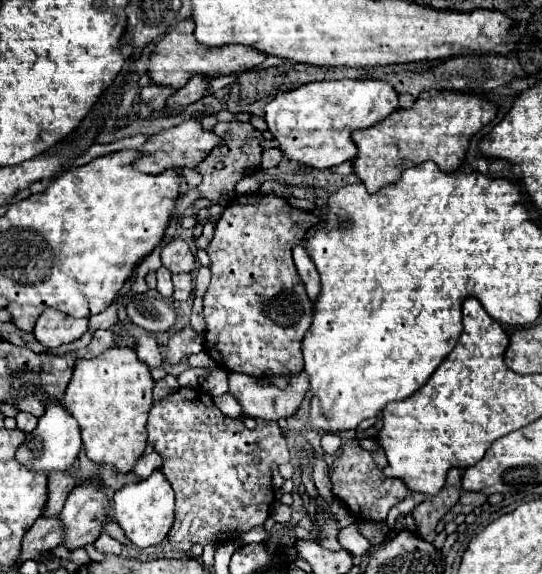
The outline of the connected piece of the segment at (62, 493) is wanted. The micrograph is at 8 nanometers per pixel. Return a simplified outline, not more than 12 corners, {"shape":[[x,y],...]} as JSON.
{"shape":[[72,473],[48,477],[44,515],[58,515],[76,485]]}

